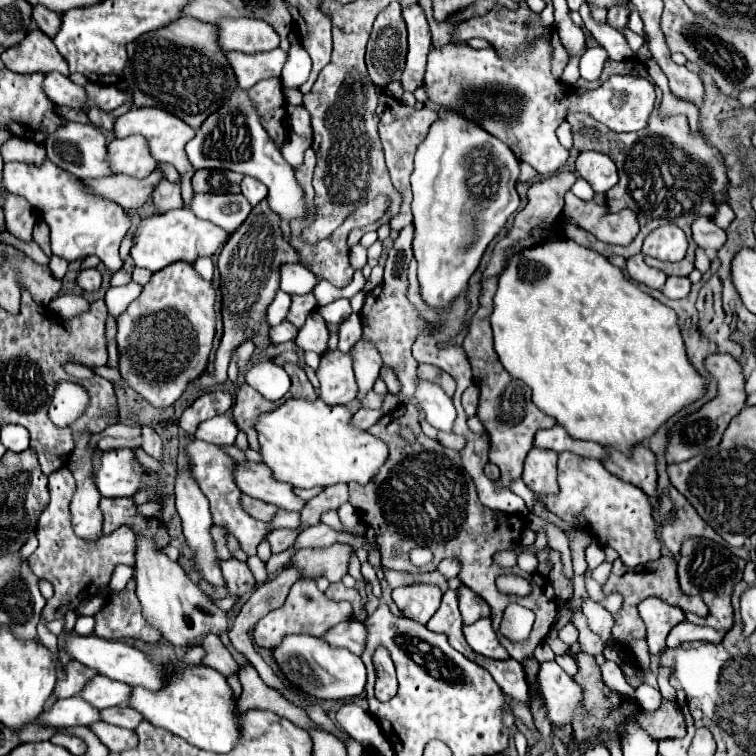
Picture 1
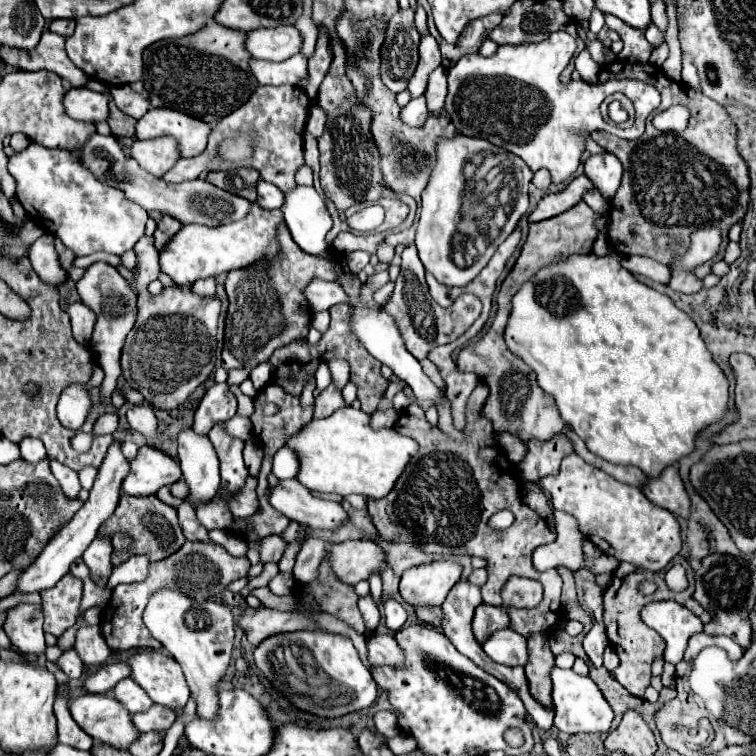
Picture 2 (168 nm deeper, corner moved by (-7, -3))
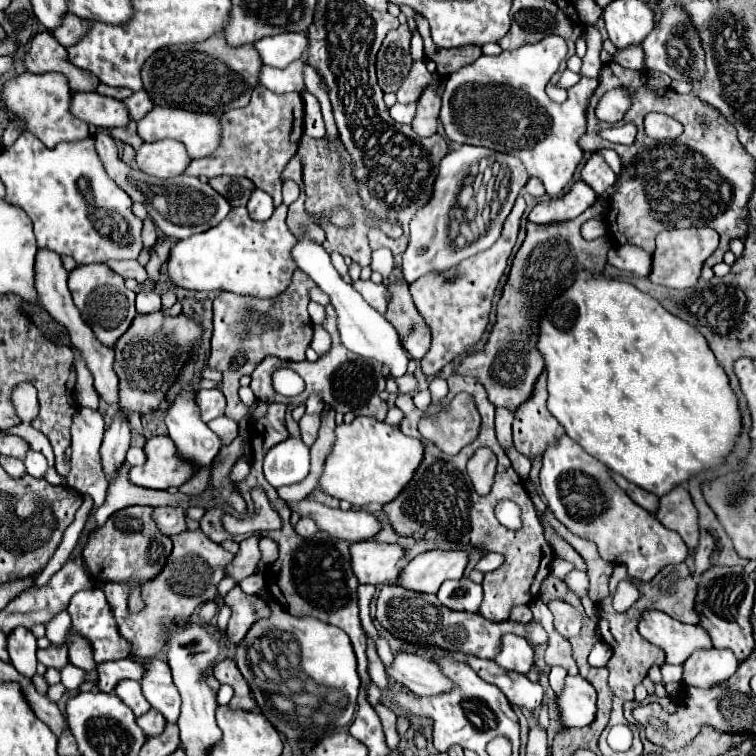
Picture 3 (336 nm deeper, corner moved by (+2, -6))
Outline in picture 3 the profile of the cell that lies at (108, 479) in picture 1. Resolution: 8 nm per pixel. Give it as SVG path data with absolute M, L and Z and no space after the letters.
M156 436L144 444L146 462L134 466L128 472L128 480L142 488L166 490L170 486L180 486L194 476L194 468L176 458L174 442L168 436Z

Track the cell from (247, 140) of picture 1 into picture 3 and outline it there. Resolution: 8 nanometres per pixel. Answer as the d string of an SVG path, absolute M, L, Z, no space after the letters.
M306 230L300 232L300 236L296 236L296 244L292 248L292 258L294 262L298 264L298 268L302 272L306 272L318 288L322 288L328 296L330 296L330 304L334 306L336 314L338 314L338 332L340 332L340 340L342 344L358 354L358 356L364 356L364 358L372 358L372 360L378 360L380 364L388 366L390 368L390 374L394 378L398 376L404 376L406 374L406 366L408 366L408 356L400 344L400 338L398 338L398 332L394 330L394 326L380 314L376 312L356 290L352 284L344 282L344 278L338 274L338 270L334 268L332 260L330 260L330 254L320 246L316 244Z

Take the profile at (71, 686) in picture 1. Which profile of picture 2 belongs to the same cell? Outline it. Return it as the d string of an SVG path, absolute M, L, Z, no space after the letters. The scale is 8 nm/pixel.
M111 661L101 665L95 673L91 673L85 681L87 691L91 693L109 693L121 679L131 675L131 667L123 661Z

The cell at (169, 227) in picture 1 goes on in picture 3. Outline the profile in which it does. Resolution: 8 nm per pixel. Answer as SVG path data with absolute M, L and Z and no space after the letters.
M244 206L234 208L218 226L194 234L186 240L178 240L168 256L166 274L174 286L186 290L230 290L244 296L274 298L286 290L296 262L290 250L296 242L294 234L286 226L288 206L278 206L270 220L254 222Z

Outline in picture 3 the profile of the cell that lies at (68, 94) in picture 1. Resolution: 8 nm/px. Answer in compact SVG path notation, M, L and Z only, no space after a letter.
M98 92L88 94L74 94L70 112L74 118L92 124L96 128L112 128L112 126L126 126L130 116L120 100L102 96Z

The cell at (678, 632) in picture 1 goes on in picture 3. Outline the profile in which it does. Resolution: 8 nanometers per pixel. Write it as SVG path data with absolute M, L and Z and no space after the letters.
M706 648L694 652L682 668L686 684L698 688L710 688L714 684L728 680L736 672L738 660L726 648Z

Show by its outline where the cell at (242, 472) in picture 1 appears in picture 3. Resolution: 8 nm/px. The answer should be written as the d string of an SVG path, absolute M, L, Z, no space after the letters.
M304 498L300 502L288 502L290 510L302 516L310 516L318 530L334 536L334 538L342 538L348 542L360 542L360 540L370 540L378 530L380 530L380 522L362 510L332 510L316 500Z

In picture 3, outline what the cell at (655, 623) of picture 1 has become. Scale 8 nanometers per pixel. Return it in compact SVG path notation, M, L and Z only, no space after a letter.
M646 610L638 622L638 632L666 652L668 664L684 664L694 650L712 646L710 636L700 626L682 624L660 610Z

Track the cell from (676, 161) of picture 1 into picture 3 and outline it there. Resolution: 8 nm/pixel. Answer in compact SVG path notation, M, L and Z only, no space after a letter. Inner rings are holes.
M608 62L602 66L600 72L600 86L596 88L590 106L588 106L588 132L586 136L580 138L580 148L584 152L592 152L598 148L612 148L614 152L618 152L620 160L622 160L622 172L620 178L614 186L614 194L610 198L610 212L606 214L604 222L608 228L608 236L614 244L622 246L622 244L634 244L642 250L646 250L648 254L654 252L654 238L658 232L666 230L666 228L692 228L692 226L708 226L714 228L720 234L720 246L705 261L704 266L713 267L722 262L724 252L728 250L728 242L732 238L744 238L746 236L746 218L748 218L748 198L750 192L754 188L754 160L748 156L748 152L742 148L742 144L736 138L736 128L722 116L718 114L710 104L702 102L698 96L694 94L679 94L670 88L666 90L650 90L646 86L646 72L638 72L638 70L626 70L616 62ZM614 88L628 88L630 90L630 100L632 106L626 112L626 122L634 120L638 124L638 136L636 142L632 146L620 146L620 144L612 144L608 140L602 140L598 136L598 130L604 128L604 124L594 116L594 108L598 104L598 100L604 96L604 92L614 90ZM648 112L664 112L672 118L676 118L682 126L684 132L674 138L674 140L652 140L644 134L644 116ZM682 144L682 152L672 152L676 150L676 146Z

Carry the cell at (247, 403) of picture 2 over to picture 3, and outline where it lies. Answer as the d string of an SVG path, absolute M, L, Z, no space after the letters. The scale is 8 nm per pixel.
M294 270L290 286L276 298L260 300L254 296L238 296L234 292L220 292L214 298L214 334L208 366L224 376L220 390L226 396L226 416L230 416L230 420L240 422L248 416L248 408L238 398L240 378L244 374L252 374L266 356L296 362L304 358L304 352L312 340L312 320L306 308L310 302L308 292L314 286L316 284L310 280L310 276L306 276L302 270Z

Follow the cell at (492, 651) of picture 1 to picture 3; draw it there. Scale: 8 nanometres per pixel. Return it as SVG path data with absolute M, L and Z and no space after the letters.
M506 634L506 636L502 636L500 652L494 658L494 662L498 666L502 666L504 670L514 670L514 672L526 674L534 664L534 650L526 638Z

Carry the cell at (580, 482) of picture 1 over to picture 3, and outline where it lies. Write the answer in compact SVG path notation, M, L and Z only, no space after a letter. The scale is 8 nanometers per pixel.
M562 436L542 456L540 490L552 514L574 534L594 542L600 556L610 564L624 564L636 580L652 580L660 568L684 562L688 548L674 530L664 528L654 514L634 504L608 476L602 462L586 454L574 440Z

